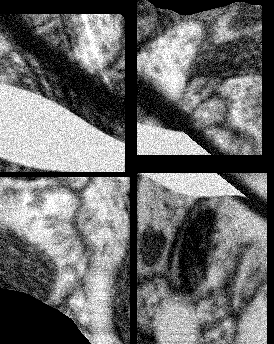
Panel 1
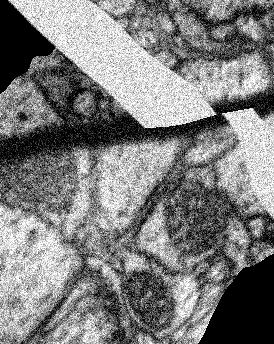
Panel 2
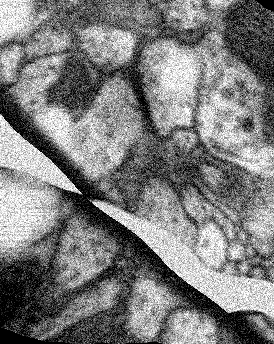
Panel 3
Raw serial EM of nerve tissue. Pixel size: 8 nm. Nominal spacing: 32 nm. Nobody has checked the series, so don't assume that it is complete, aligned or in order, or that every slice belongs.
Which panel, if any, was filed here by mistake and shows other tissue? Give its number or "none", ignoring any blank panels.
2

